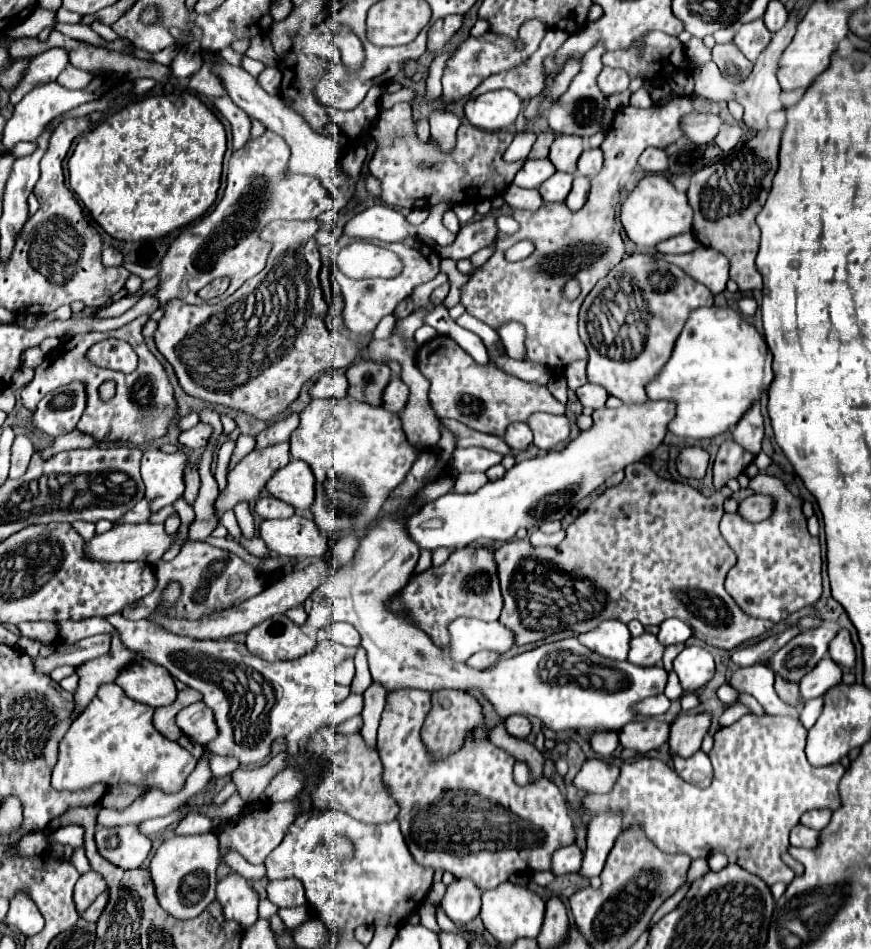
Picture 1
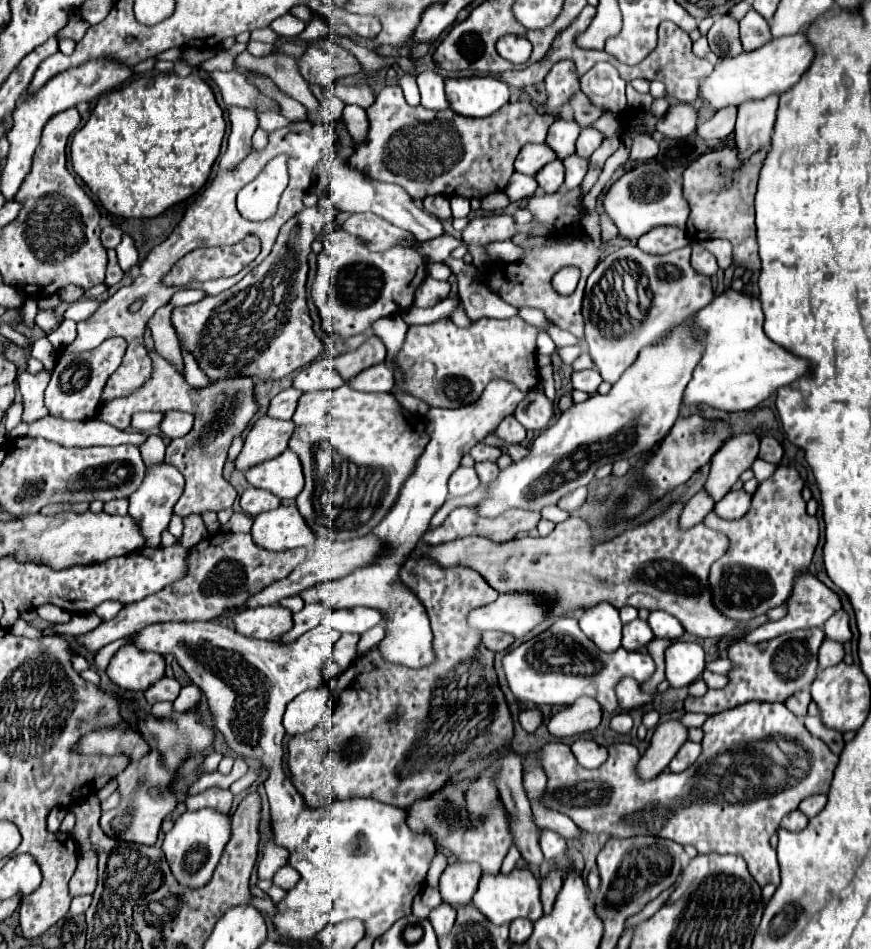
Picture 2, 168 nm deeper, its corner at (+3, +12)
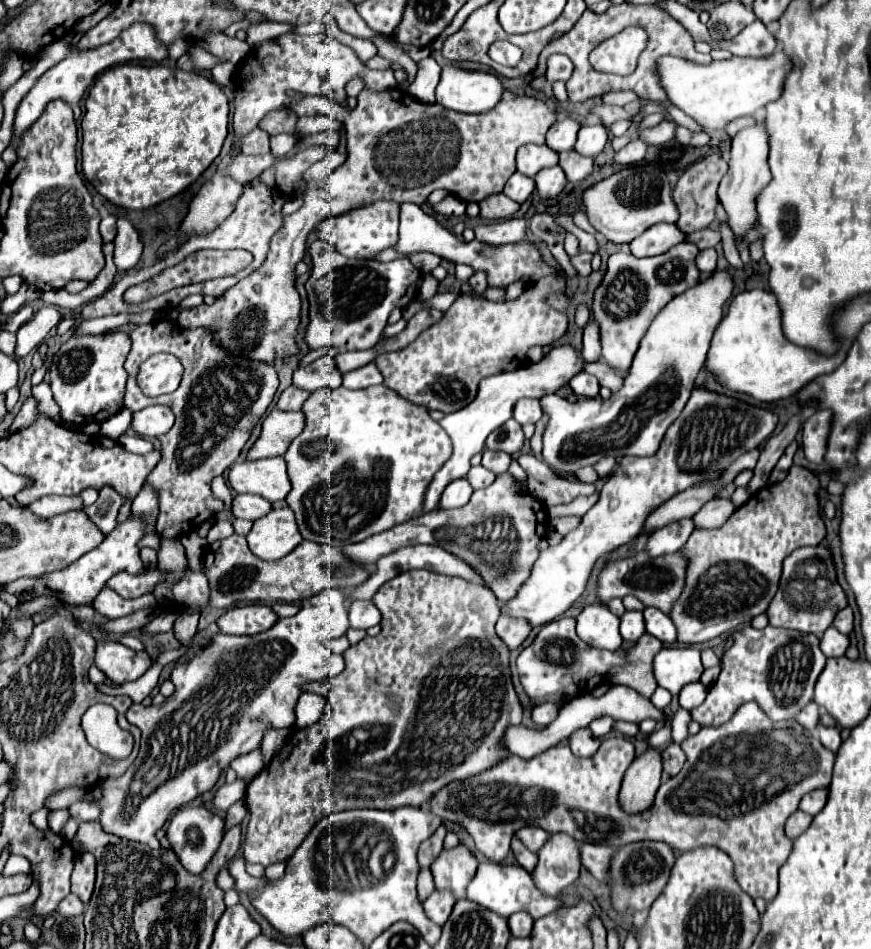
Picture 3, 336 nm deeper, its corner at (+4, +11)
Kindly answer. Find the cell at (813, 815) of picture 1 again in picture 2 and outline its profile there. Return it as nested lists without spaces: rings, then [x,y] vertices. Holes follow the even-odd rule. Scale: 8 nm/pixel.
[[[810,795],[806,797],[802,803],[800,803],[800,811],[806,815],[806,817],[814,817],[822,811],[822,807],[826,805],[826,795]]]

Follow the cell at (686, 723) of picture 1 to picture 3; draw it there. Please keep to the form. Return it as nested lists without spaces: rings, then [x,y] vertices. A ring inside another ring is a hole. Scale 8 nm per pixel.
[[[645,750],[633,760],[621,784],[621,806],[627,812],[641,812],[653,804],[655,792],[661,784],[663,758],[659,750]]]

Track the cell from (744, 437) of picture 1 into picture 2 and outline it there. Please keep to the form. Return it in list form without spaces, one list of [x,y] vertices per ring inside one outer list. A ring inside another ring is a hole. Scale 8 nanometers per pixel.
[[[734,435],[724,447],[714,455],[710,463],[710,475],[704,483],[704,491],[714,499],[720,501],[732,485],[738,481],[738,477],[752,467],[752,463],[758,457],[758,435]]]

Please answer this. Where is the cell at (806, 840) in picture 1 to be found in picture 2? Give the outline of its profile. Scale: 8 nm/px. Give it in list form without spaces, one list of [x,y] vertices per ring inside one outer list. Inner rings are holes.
[[[798,809],[792,811],[790,815],[786,815],[780,821],[780,827],[782,829],[788,829],[788,831],[802,831],[806,825],[808,825],[808,817],[802,811],[798,811]]]

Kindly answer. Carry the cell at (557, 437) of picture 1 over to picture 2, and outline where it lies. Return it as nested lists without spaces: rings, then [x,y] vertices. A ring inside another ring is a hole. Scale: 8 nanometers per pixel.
[[[530,391],[526,395],[526,399],[516,407],[514,417],[528,429],[528,431],[536,431],[536,429],[544,429],[550,419],[554,415],[554,403],[548,401],[546,395],[534,393]]]

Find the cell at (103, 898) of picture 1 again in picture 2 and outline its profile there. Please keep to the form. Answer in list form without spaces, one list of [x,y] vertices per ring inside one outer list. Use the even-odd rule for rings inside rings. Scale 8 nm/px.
[[[82,895],[82,897],[74,897],[72,899],[72,905],[70,905],[70,913],[72,915],[80,915],[80,913],[84,913],[86,909],[88,909],[88,905],[90,905],[90,895]]]

